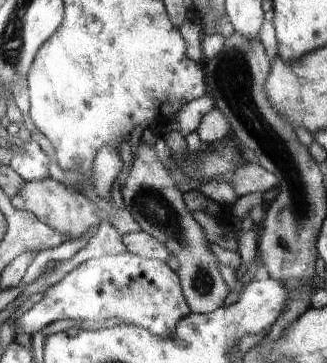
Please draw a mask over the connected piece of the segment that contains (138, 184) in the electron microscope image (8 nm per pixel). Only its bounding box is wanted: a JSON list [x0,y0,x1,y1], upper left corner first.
[122,141,230,314]

